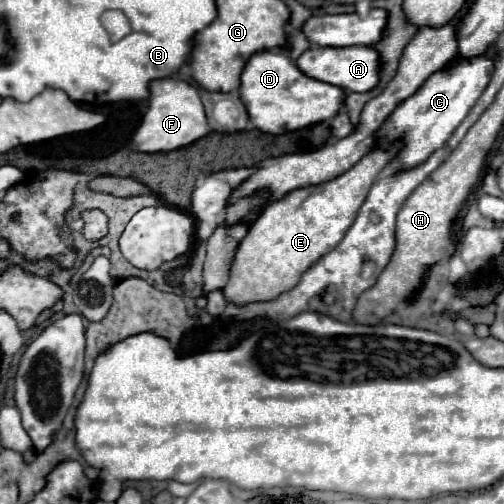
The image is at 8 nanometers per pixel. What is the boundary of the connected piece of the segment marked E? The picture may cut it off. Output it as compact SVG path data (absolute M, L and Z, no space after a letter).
M397 146L393 150L377 148L335 180L299 188L297 192L273 202L257 218L237 250L231 278L223 288L225 298L237 306L245 306L251 302L269 302L293 290L301 276L341 242L341 236L345 236L357 218L357 212L375 178L389 164L389 160L395 158L395 154Z

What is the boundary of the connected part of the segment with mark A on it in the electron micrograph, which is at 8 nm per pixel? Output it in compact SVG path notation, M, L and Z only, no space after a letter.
M347 46L347 48L311 48L303 52L297 60L297 66L307 76L339 86L347 92L369 92L379 84L381 78L381 56L373 46Z

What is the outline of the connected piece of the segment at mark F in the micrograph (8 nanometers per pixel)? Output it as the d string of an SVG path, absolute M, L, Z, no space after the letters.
M163 78L163 80L153 80L149 84L149 90L151 90L149 108L141 120L141 126L137 128L137 132L133 136L133 140L139 142L137 150L141 150L141 152L169 152L169 150L189 146L195 140L203 138L211 132L203 102L199 98L199 90L195 86L191 86L183 80Z

